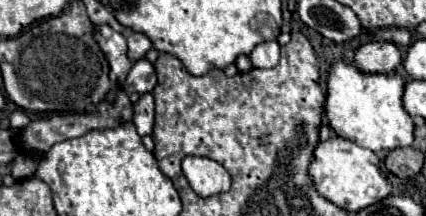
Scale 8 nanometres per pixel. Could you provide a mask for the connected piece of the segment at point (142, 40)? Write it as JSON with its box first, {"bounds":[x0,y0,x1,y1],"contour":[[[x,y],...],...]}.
{"bounds":[127,32,151,62],"contour":[[[129,32],[127,34],[127,46],[129,46],[129,58],[135,62],[139,58],[145,58],[145,54],[151,50],[151,40],[141,32]]]}

